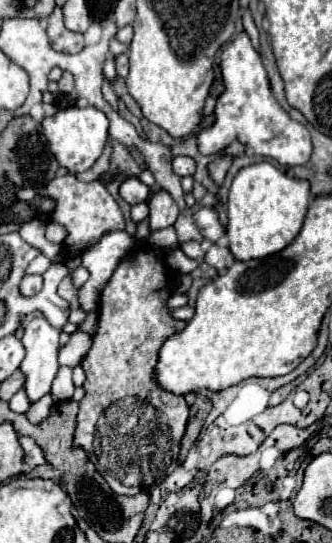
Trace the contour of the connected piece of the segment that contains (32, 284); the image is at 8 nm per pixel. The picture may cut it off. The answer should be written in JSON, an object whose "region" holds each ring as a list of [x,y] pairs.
{"region":[[[23,276],[21,286],[19,286],[21,296],[27,296],[27,298],[35,296],[41,288],[43,288],[43,278],[41,276]]]}

